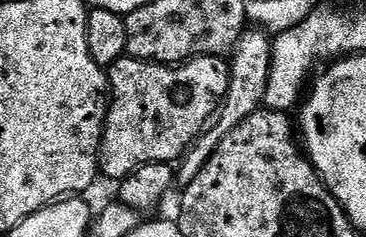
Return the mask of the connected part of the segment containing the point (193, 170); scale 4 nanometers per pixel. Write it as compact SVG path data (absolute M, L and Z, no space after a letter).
M247 31L240 37L239 42L235 45L234 53L229 57L231 81L217 110L217 116L214 118L213 124L196 137L178 162L177 181L180 186L186 187L193 179L197 179L201 167L205 167L205 163L209 163L209 159L213 155L213 151L217 151L221 139L225 139L225 135L229 135L229 131L233 131L233 127L237 127L242 121L249 119L249 115L256 113L263 105L265 87L269 79L271 43L272 38L262 31Z

